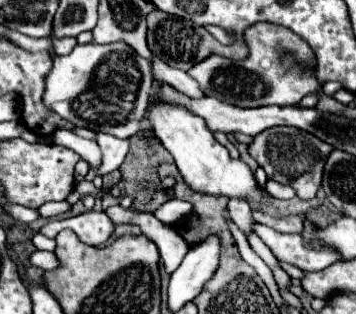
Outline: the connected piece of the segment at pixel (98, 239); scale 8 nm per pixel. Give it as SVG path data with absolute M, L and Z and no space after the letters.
M86 211L86 213L70 217L70 219L50 221L48 225L44 225L40 229L40 233L54 239L64 229L74 231L82 243L98 247L98 245L104 245L112 237L114 223L110 221L110 217L104 211L100 211L100 213L98 211Z

